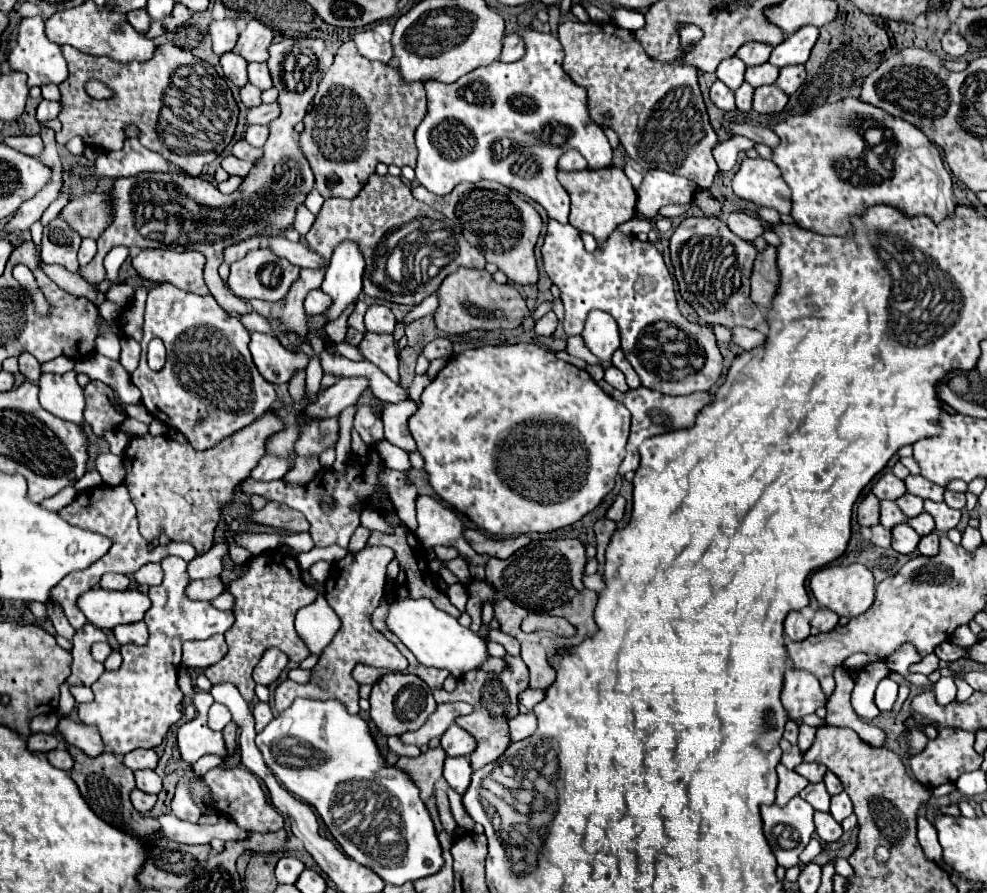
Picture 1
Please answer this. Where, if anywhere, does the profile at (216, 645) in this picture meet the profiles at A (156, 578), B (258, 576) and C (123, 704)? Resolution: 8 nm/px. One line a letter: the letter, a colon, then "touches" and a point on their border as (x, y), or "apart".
A: apart
B: touches (224, 656)
C: touches (196, 640)

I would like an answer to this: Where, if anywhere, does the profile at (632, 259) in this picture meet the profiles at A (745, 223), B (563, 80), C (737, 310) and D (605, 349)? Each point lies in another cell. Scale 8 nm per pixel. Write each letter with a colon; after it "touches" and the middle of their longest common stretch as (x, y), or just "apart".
A: apart
B: touches (558, 221)
C: touches (706, 324)
D: touches (606, 313)

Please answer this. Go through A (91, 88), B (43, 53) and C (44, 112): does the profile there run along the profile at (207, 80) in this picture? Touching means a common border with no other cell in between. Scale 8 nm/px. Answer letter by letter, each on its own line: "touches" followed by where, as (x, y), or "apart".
A: touches (104, 83)
B: touches (66, 63)
C: touches (60, 108)

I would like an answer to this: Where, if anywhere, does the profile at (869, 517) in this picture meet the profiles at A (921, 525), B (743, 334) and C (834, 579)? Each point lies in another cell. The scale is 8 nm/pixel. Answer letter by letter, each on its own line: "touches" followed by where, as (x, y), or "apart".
A: apart
B: apart
C: apart

